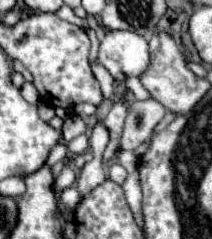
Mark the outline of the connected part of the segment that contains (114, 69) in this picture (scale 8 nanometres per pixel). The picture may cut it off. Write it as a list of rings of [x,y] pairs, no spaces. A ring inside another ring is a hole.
[[[109,30],[99,46],[99,62],[113,78],[141,76],[149,66],[149,44],[129,30]]]

